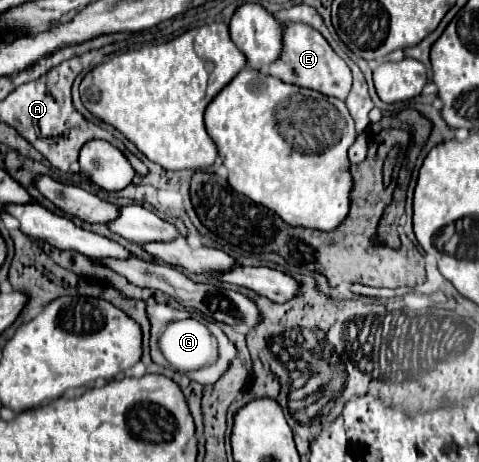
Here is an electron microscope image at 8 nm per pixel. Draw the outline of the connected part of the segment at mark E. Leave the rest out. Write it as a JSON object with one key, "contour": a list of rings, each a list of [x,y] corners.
{"contour":[[[279,22],[283,26],[283,52],[277,62],[269,66],[269,74],[283,82],[323,92],[325,96],[337,96],[345,100],[351,90],[351,70],[343,58],[339,58],[327,40],[309,24],[303,22]]]}

